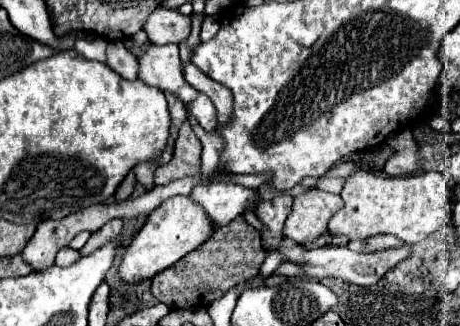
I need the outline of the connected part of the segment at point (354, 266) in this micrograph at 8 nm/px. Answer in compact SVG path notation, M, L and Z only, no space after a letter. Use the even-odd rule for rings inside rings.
M282 239L278 243L278 251L286 255L286 261L296 263L302 267L302 271L308 277L340 277L356 285L374 285L388 269L392 269L396 263L406 259L412 253L412 247L402 249L384 249L376 253L354 253L348 247L320 247L320 249L306 249L302 245L296 245L292 239Z

